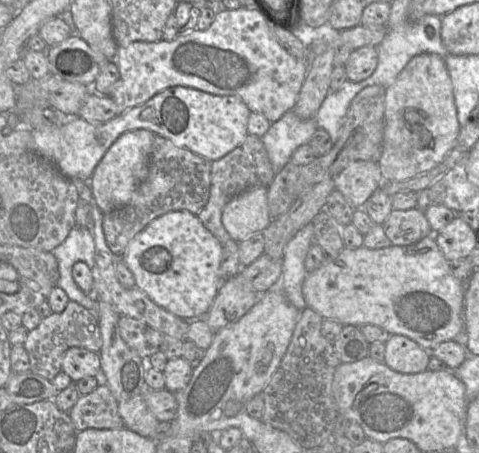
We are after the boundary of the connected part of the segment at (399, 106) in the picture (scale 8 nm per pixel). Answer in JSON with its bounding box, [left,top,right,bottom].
[378,52,460,181]

